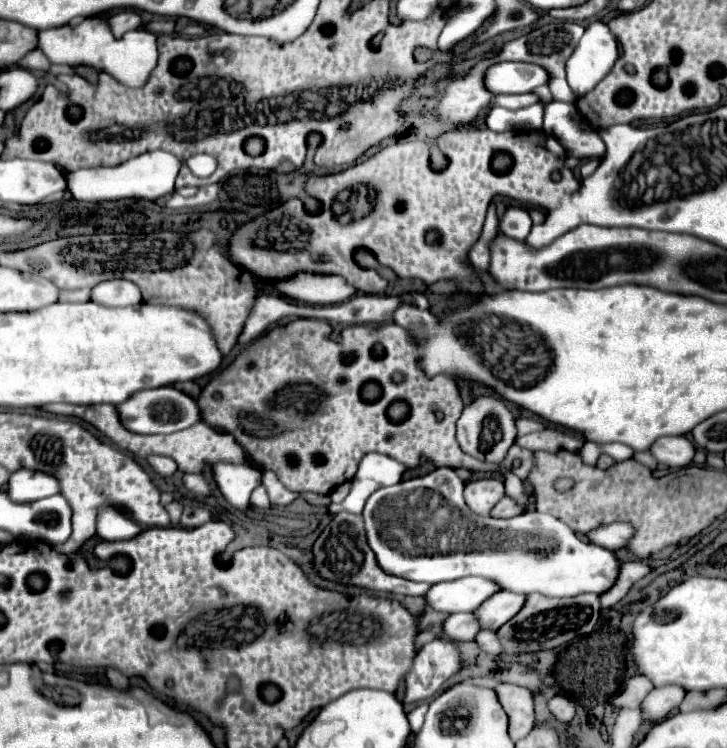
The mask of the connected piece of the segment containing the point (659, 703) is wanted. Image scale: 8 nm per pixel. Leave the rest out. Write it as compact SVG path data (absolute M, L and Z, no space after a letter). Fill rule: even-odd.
M662 686L662 688L654 688L640 704L640 714L642 714L642 722L644 724L658 724L664 718L668 718L668 714L676 712L680 702L684 700L686 692L678 686Z

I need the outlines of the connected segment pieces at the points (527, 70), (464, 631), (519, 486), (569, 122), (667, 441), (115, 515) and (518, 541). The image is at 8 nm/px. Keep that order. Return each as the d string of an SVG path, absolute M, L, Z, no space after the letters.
M500 62L486 70L484 86L492 94L524 94L546 84L546 70L536 64Z
M450 614L444 620L442 630L450 640L472 640L478 634L480 626L472 614Z
M502 470L500 474L502 474L504 486L506 486L506 494L514 496L522 506L526 506L526 504L528 504L528 496L526 496L526 492L524 492L524 484L522 484L522 480L520 480L518 476L510 474L510 470Z
M546 102L544 104L544 132L554 136L574 158L602 158L606 152L604 140L594 128L582 122L574 104Z
M664 436L650 446L650 454L664 466L682 468L694 458L694 444L684 436Z
M104 508L102 516L98 516L98 536L104 540L130 540L140 530L142 528L138 528L130 516L116 508Z
M436 468L426 476L402 480L394 486L376 490L364 506L364 528L368 546L376 554L378 566L390 576L406 578L412 582L438 584L444 580L458 580L466 576L482 576L500 586L500 590L528 594L540 592L544 596L564 598L578 596L580 592L602 594L616 580L618 560L614 554L598 544L580 540L568 524L550 514L528 510L516 518L500 520L490 516L476 516L462 498L464 482L452 468Z

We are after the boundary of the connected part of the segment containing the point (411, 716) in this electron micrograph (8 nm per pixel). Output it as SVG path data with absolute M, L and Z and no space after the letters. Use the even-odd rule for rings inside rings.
M424 702L424 704L416 706L412 712L408 712L408 720L410 720L410 726L412 726L414 732L418 732L418 728L422 728L422 722L424 722L424 714L426 714L426 710L428 710L428 704Z

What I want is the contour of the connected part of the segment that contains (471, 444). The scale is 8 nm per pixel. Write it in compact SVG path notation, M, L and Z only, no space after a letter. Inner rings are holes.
M500 396L474 400L470 406L464 408L464 412L458 420L456 440L458 440L460 448L466 454L470 454L478 460L490 462L490 464L502 464L502 460L506 458L508 448L514 444L514 438L516 438L514 416L510 414L510 410L506 408L506 402Z

